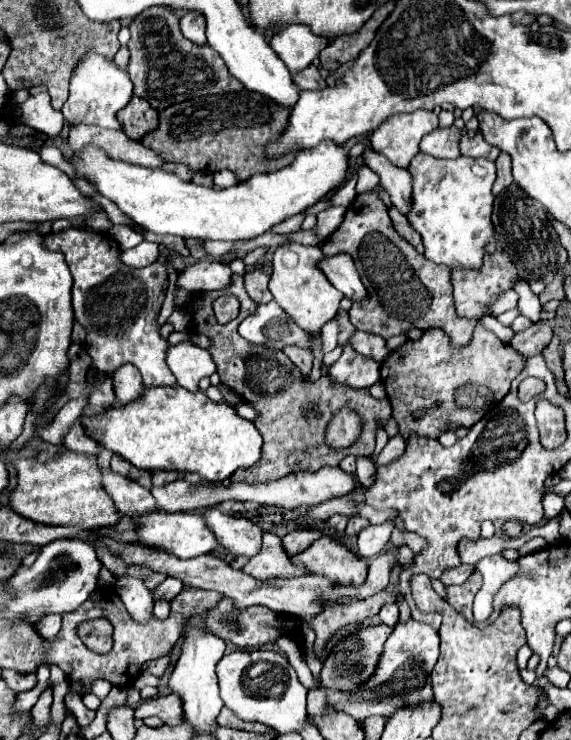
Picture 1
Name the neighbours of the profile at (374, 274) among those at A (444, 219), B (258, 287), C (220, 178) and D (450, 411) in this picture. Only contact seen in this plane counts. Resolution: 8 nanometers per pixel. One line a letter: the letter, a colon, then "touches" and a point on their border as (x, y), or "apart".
A: touches (435, 262)
B: apart
C: apart
D: touches (449, 338)

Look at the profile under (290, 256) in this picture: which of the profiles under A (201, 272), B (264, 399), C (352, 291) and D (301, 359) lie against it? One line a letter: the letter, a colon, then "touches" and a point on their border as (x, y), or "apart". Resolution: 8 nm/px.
A: apart
B: touches (313, 380)
C: touches (327, 278)
D: touches (312, 362)

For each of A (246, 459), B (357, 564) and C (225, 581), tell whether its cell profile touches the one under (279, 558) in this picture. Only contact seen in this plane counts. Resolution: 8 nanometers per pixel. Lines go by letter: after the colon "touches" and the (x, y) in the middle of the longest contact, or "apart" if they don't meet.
A: apart
B: touches (300, 563)
C: touches (272, 577)

